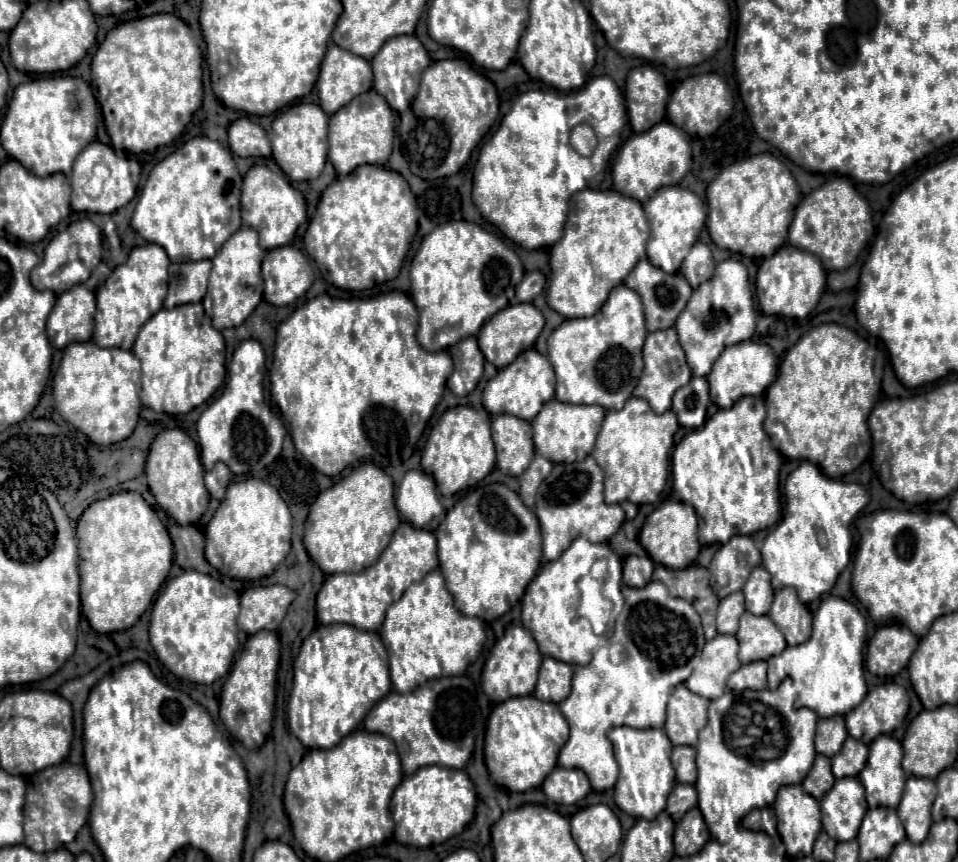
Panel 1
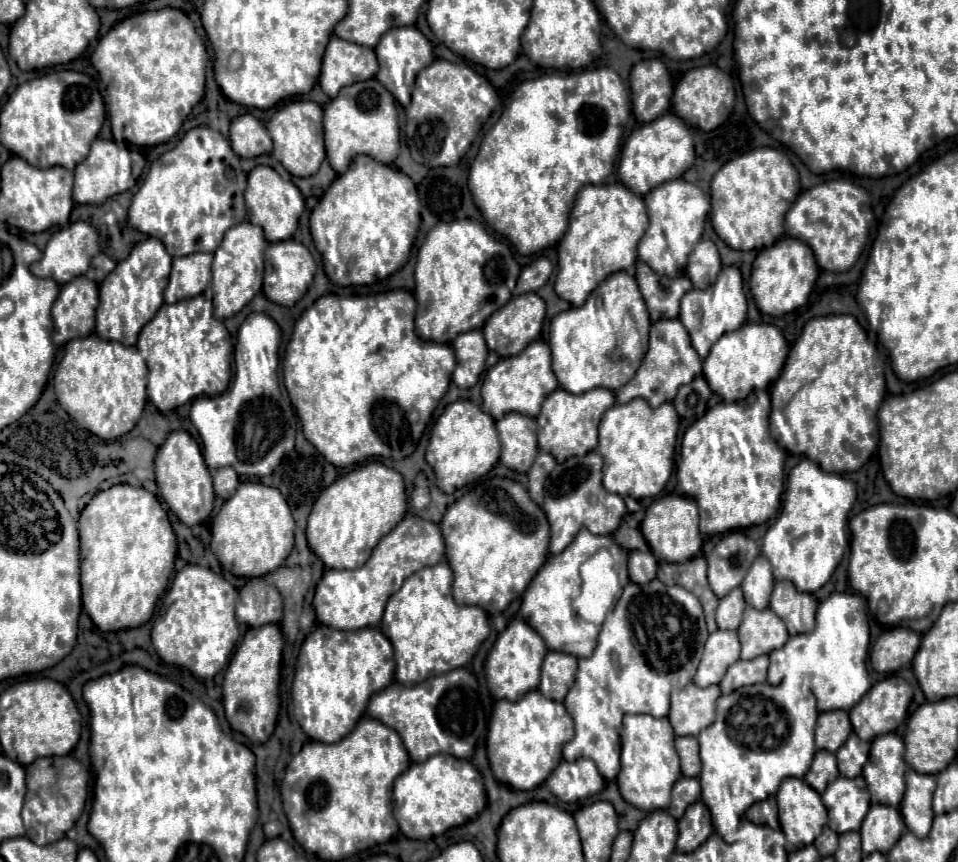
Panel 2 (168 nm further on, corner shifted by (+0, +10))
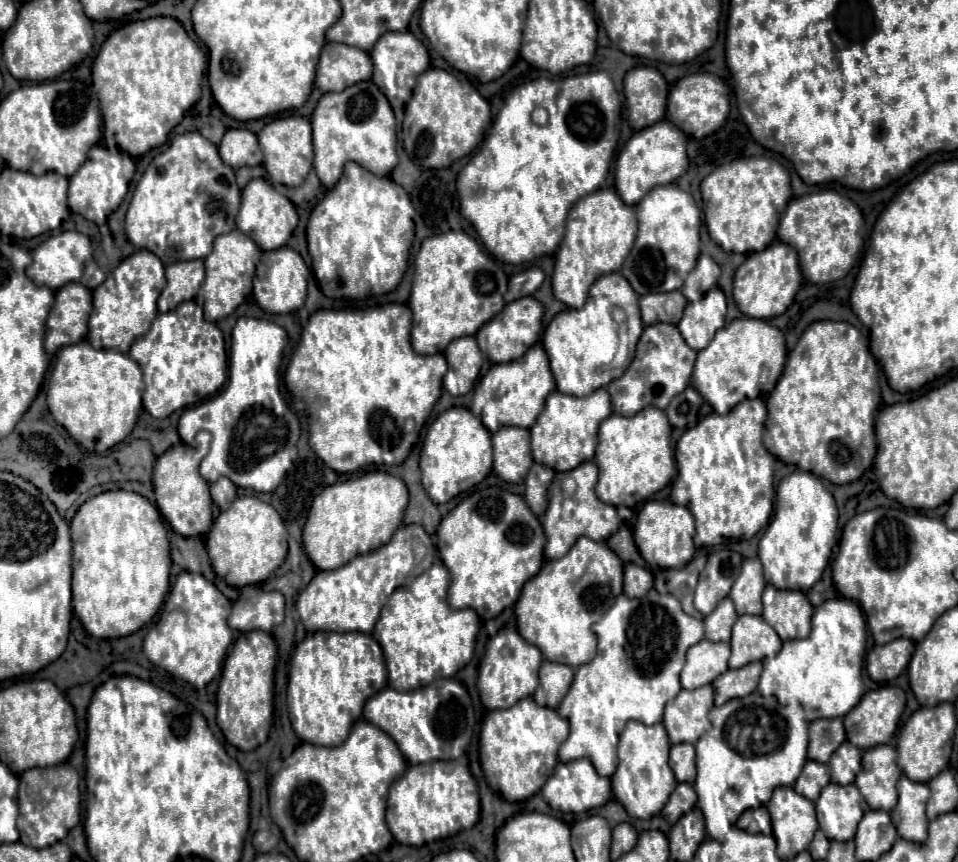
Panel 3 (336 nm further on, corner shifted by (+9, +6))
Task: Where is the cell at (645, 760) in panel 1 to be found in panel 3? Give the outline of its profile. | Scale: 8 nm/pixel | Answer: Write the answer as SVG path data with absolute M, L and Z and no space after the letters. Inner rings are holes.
M630 720L620 734L618 742L618 768L612 776L612 792L614 798L626 808L632 818L652 818L660 814L664 802L668 802L668 794L676 788L676 778L672 768L668 766L670 740L662 724L646 726L642 722Z

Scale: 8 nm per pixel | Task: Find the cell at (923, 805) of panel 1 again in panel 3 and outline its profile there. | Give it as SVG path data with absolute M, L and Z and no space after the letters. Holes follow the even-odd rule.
M906 776L898 782L898 804L890 812L892 822L898 830L898 836L910 842L924 842L928 836L928 818L926 818L926 802L928 802L928 786L908 780Z

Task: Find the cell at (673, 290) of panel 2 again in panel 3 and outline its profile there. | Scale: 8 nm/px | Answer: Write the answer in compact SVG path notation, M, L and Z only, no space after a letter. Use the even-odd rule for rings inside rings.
M674 290L670 294L646 294L640 298L640 310L642 310L642 322L644 326L656 324L656 322L670 322L676 324L682 318L686 298Z

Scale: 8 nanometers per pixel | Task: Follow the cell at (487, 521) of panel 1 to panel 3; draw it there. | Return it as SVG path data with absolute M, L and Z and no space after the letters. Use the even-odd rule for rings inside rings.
M486 488L482 492L472 492L466 496L438 526L438 552L444 566L450 570L452 582L448 588L448 604L452 608L472 608L482 620L498 616L504 608L514 606L520 596L520 590L528 578L538 574L544 560L544 530L540 520L530 512L522 496L500 490Z

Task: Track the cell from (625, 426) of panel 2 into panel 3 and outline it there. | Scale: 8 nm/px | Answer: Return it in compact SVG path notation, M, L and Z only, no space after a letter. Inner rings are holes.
M646 406L634 416L612 414L600 424L598 448L594 462L598 466L596 494L610 506L628 506L644 502L654 492L662 490L676 474L674 452L670 446L672 426L666 414L654 406Z

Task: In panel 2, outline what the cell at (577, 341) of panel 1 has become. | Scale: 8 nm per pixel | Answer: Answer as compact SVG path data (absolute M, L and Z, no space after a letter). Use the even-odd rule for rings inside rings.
M617 272L599 284L583 306L559 312L551 320L548 344L553 354L553 372L563 390L571 394L583 394L593 388L617 392L621 386L625 386L625 382L629 382L629 378L633 378L641 358L629 360L617 352L617 340L627 316L631 316L635 322L645 348L651 326L645 300L641 298L635 276L631 272Z

